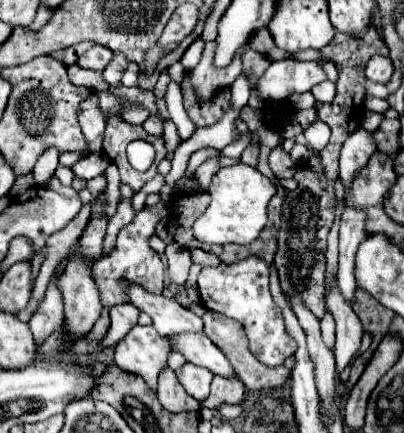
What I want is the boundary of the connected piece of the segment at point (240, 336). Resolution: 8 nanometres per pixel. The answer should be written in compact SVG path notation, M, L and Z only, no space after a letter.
M206 311L202 315L202 321L204 321L204 333L212 339L212 343L226 355L226 359L232 363L234 371L240 375L240 379L244 381L244 385L248 389L278 389L286 383L288 375L290 375L290 369L286 369L284 365L278 365L278 367L268 367L268 365L262 365L248 349L248 341L246 341L246 333L242 329L242 325L234 319L228 319L228 317L222 317L220 313L214 313L214 311Z

